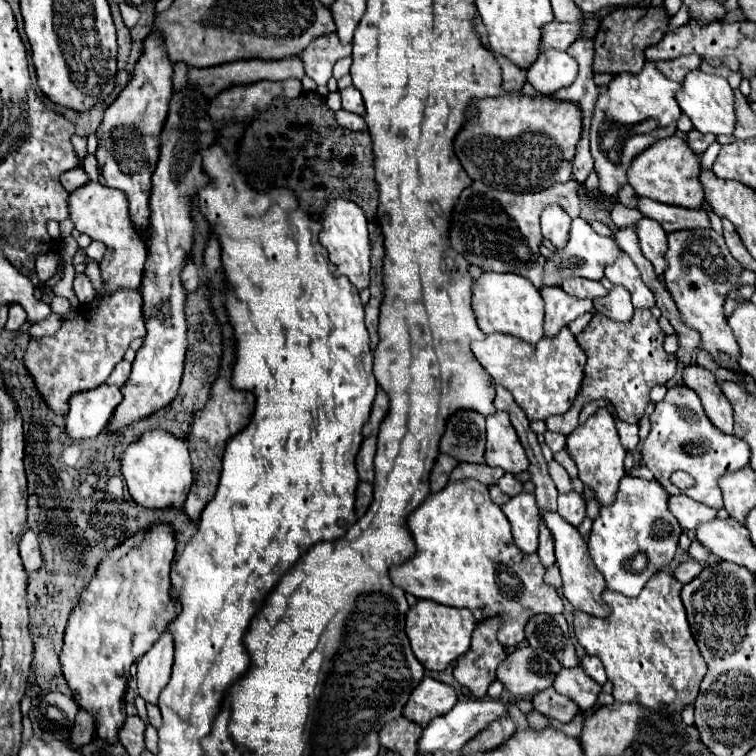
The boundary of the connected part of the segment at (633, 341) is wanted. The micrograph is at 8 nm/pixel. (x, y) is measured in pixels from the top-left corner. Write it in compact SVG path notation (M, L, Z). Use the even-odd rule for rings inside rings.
M635 310L629 322L615 322L603 314L595 314L587 328L577 336L577 344L587 354L585 378L579 394L565 414L545 420L547 430L567 436L573 432L573 428L577 428L581 408L589 400L597 398L611 400L621 420L637 424L645 412L645 406L649 404L649 390L673 378L677 368L677 358L663 350L663 340L665 332L659 328L657 318L653 318L649 310Z

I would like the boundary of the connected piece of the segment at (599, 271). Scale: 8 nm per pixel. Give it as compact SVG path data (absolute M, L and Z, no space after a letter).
M575 218L571 224L569 242L563 248L557 248L553 252L553 258L545 262L543 286L561 286L565 276L585 276L589 280L601 280L605 266L611 264L613 258L617 258L617 252L619 250L611 238L599 236L583 218Z

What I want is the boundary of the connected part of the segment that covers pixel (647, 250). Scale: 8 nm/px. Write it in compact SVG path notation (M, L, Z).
M641 218L635 222L635 234L639 240L639 246L655 266L657 276L663 274L665 270L665 252L667 252L667 232L651 218Z

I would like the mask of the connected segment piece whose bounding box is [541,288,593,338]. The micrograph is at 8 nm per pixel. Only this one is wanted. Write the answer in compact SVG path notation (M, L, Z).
M543 288L545 300L545 336L553 338L563 326L593 310L591 300L579 300L567 294L563 288Z

